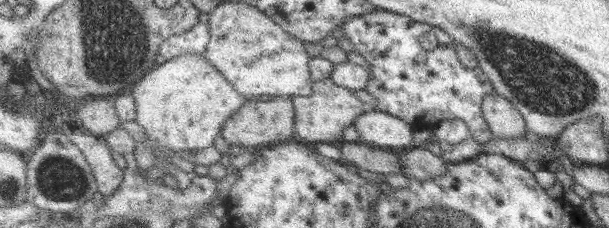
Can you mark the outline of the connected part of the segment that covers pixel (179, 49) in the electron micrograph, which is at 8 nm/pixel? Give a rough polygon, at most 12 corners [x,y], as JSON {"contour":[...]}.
{"contour":[[209,23],[168,38],[161,55],[166,60],[204,54],[210,44]]}

